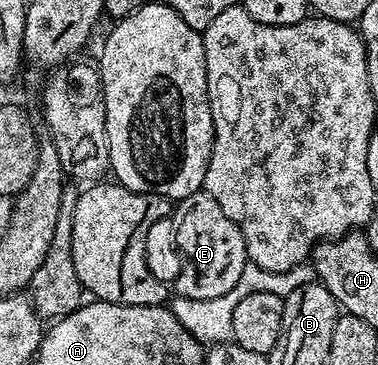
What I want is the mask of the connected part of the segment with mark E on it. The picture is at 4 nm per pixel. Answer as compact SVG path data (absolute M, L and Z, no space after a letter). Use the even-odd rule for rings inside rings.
M205 192L178 199L169 222L175 225L175 246L179 249L179 275L175 286L173 282L174 293L189 300L224 296L237 284L249 262L241 228L237 228L237 224L221 212L221 204Z

